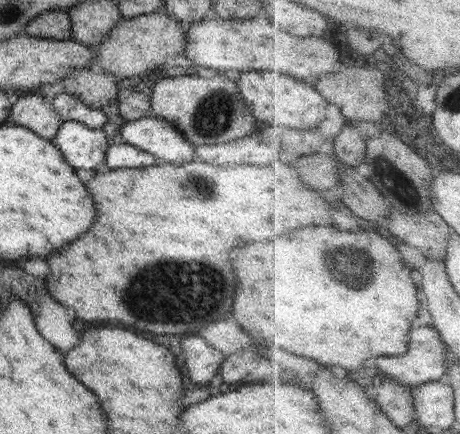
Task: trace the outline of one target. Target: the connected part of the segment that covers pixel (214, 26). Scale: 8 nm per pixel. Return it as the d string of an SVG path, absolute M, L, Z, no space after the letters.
M253 18L253 20L198 20L190 22L191 30L187 32L187 44L185 44L185 54L187 58L197 66L203 66L207 70L215 70L215 76L224 75L228 70L267 70L267 72L287 72L289 76L295 76L301 80L307 78L323 78L327 74L337 70L337 64L341 62L341 52L335 44L331 44L325 38L299 38L289 34L281 24L273 26L267 24L263 18Z

